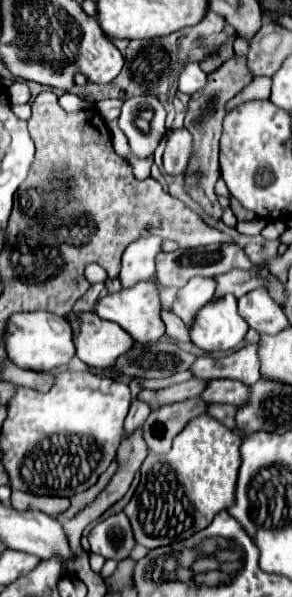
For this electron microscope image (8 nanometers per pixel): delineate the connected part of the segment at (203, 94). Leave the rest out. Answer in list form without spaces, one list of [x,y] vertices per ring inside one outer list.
[[[233,56],[219,70],[209,74],[209,82],[201,92],[191,96],[189,110],[187,110],[187,116],[185,116],[185,128],[193,134],[193,144],[195,144],[193,158],[191,158],[189,168],[185,172],[187,192],[213,218],[221,218],[221,206],[215,200],[213,186],[219,178],[219,136],[221,136],[221,122],[223,122],[223,116],[225,116],[225,104],[235,94],[239,94],[251,80],[253,80],[253,76],[247,70],[245,58]]]

